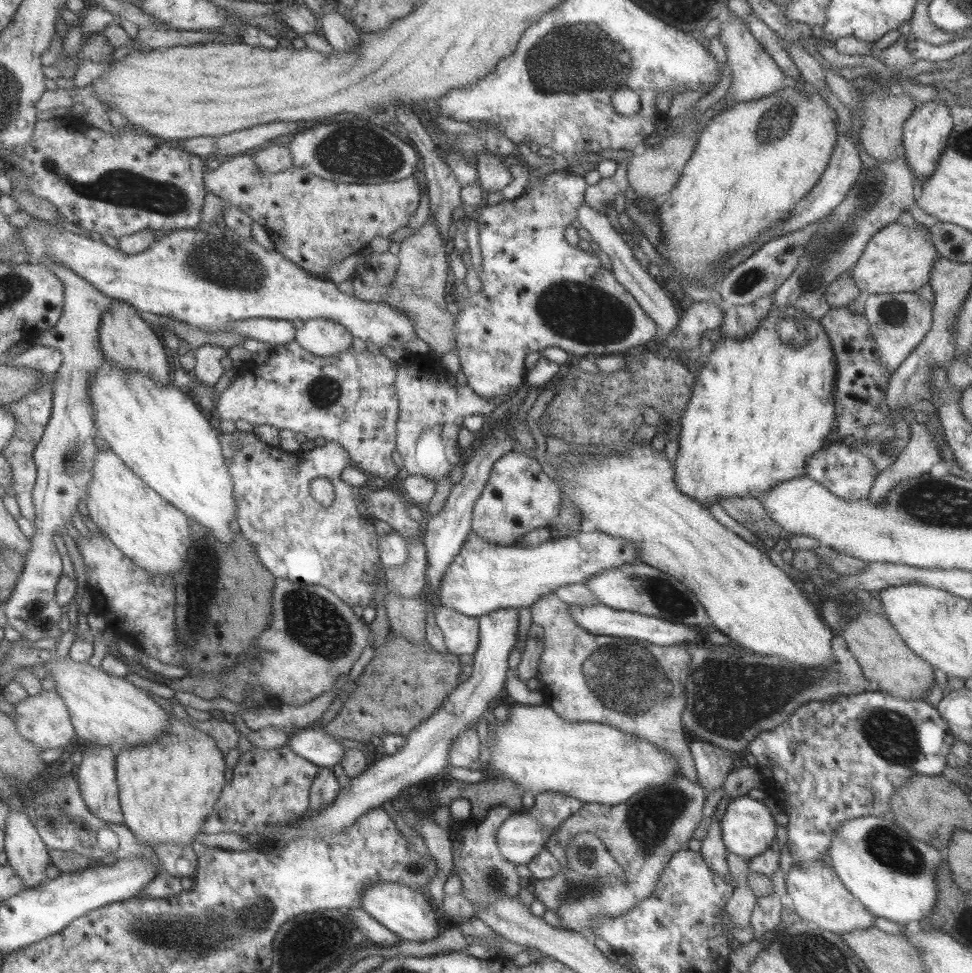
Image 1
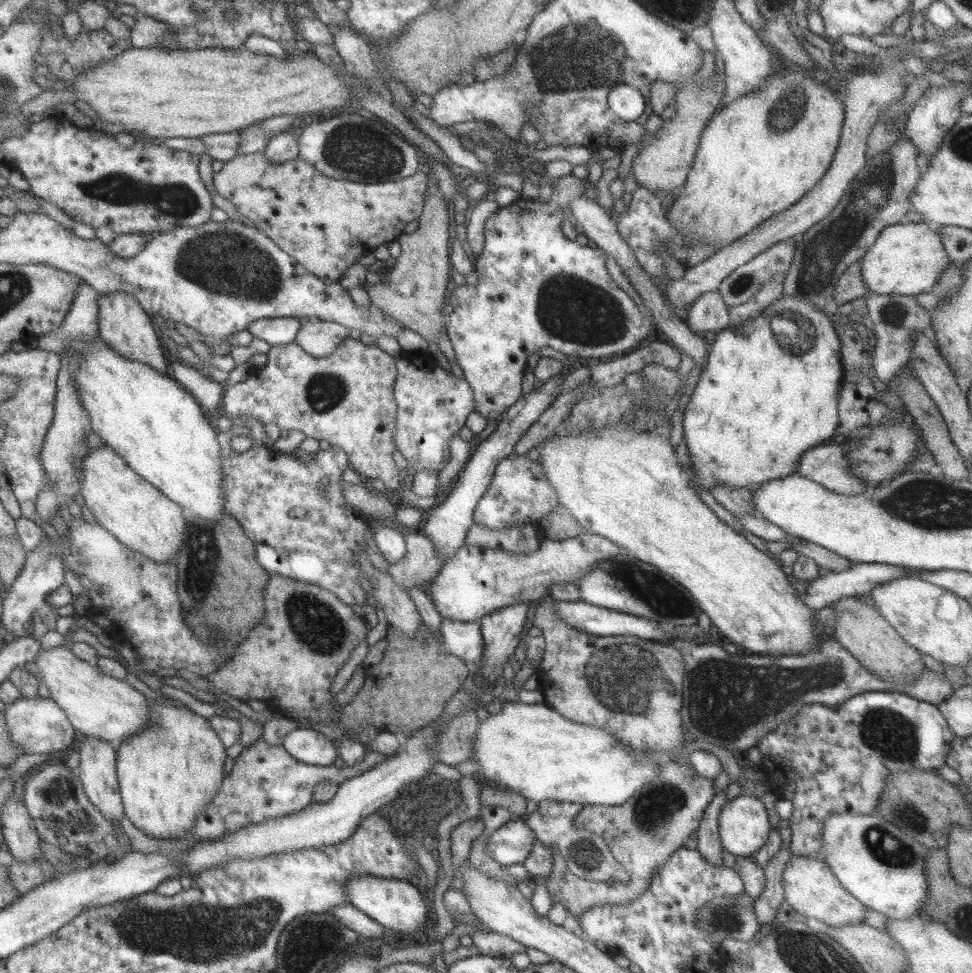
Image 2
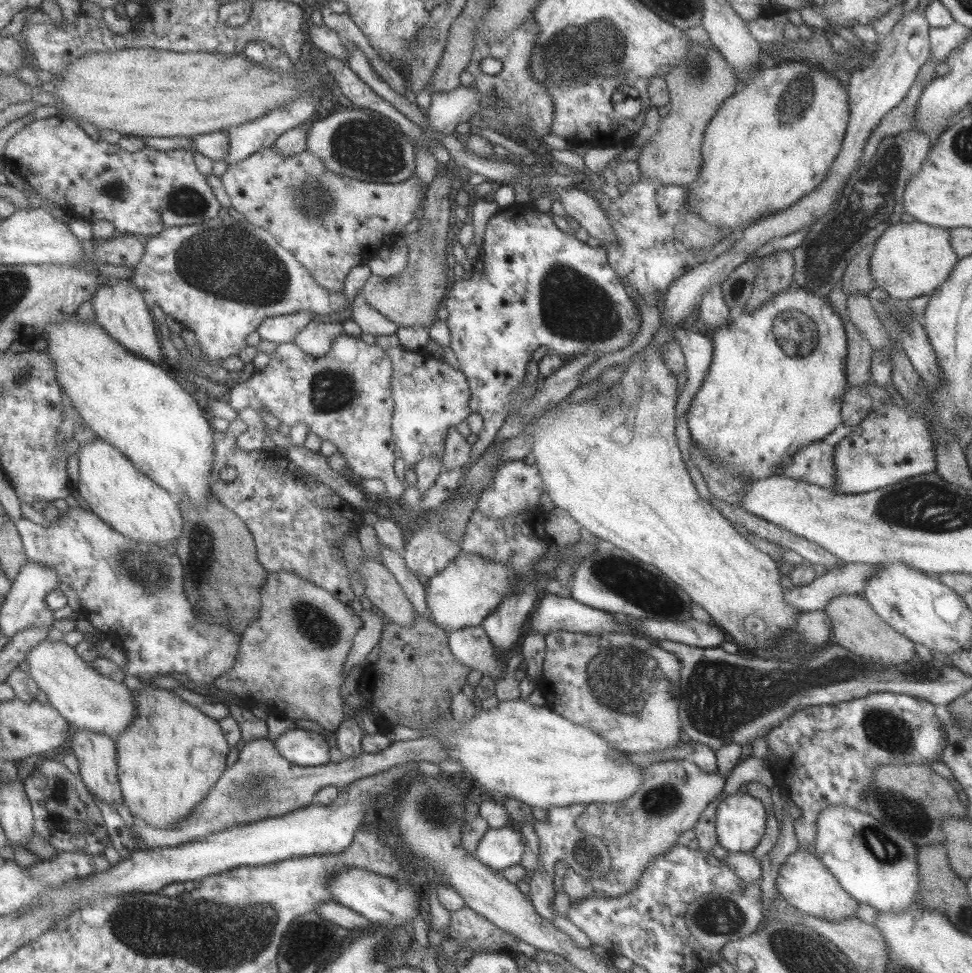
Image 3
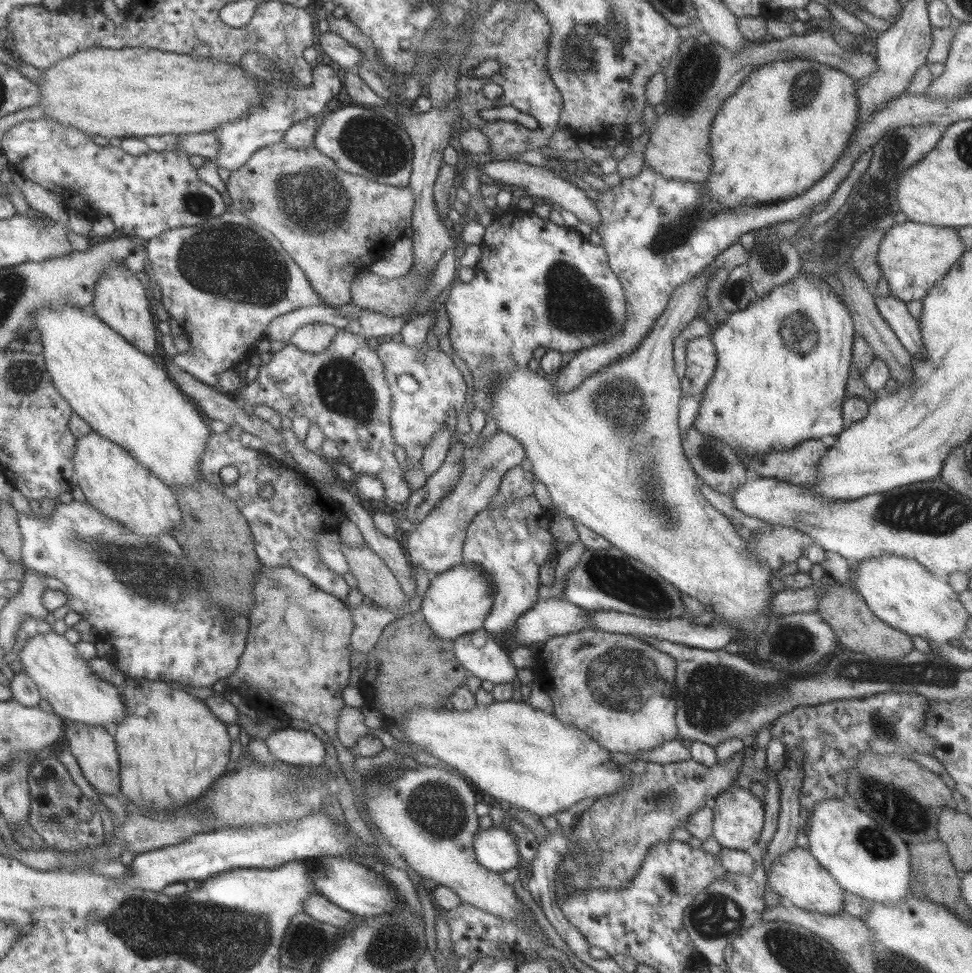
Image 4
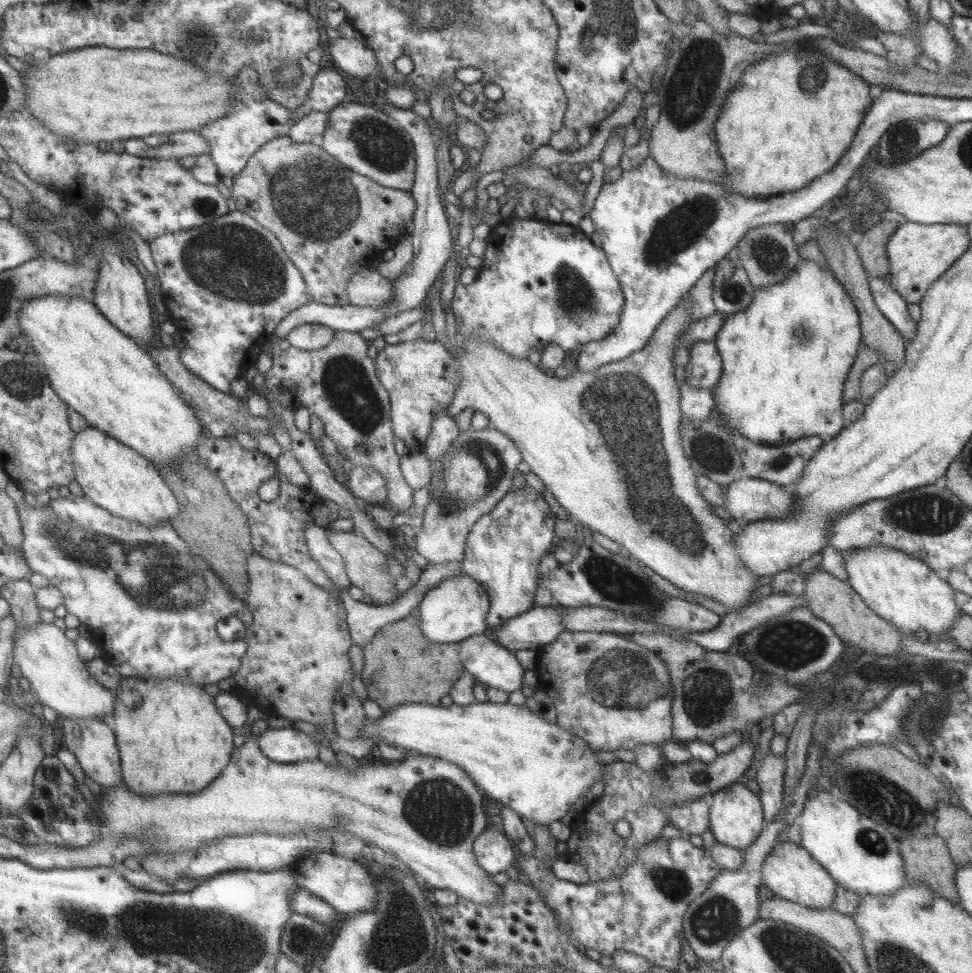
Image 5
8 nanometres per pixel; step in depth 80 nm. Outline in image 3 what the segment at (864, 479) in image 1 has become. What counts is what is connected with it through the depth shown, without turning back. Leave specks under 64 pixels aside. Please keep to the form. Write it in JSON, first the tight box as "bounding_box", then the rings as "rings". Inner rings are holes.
{"bounding_box":[774,441,834,489],"rings":[[[815,441],[800,448],[784,464],[780,464],[774,474],[805,481],[824,489],[834,488],[834,446],[823,441]]]}

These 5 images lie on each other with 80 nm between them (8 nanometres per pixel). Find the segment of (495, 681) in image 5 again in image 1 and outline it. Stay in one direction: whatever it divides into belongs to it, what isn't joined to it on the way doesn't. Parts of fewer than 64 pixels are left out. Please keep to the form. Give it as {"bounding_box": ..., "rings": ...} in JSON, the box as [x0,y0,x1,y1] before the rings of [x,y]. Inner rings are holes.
{"bounding_box":[432,603,478,654],"rings":[[[439,603],[432,608],[436,625],[441,629],[449,653],[473,654],[478,645],[478,620]]]}

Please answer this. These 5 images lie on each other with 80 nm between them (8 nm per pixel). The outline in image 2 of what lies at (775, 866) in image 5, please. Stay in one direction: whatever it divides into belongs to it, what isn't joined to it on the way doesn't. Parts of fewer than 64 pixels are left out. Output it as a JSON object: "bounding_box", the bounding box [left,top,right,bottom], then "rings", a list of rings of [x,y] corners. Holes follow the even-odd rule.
{"bounding_box":[781,855,866,928],"rings":[[[792,855],[783,870],[781,884],[784,889],[784,900],[797,912],[798,917],[815,918],[835,928],[863,923],[865,920],[866,908],[842,888],[825,861],[807,855]]]}

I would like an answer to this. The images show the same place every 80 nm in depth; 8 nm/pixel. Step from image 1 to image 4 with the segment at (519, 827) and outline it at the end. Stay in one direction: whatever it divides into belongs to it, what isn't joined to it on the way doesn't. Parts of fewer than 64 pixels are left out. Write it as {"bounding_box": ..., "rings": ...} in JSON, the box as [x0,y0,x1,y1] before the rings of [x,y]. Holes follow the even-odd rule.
{"bounding_box":[472,826,519,874],"rings":[[[504,826],[479,831],[472,845],[477,862],[491,872],[500,874],[519,864],[516,838]]]}

